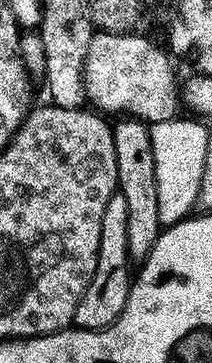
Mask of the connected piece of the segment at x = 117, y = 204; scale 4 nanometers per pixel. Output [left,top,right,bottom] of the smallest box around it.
[75,191,134,331]

